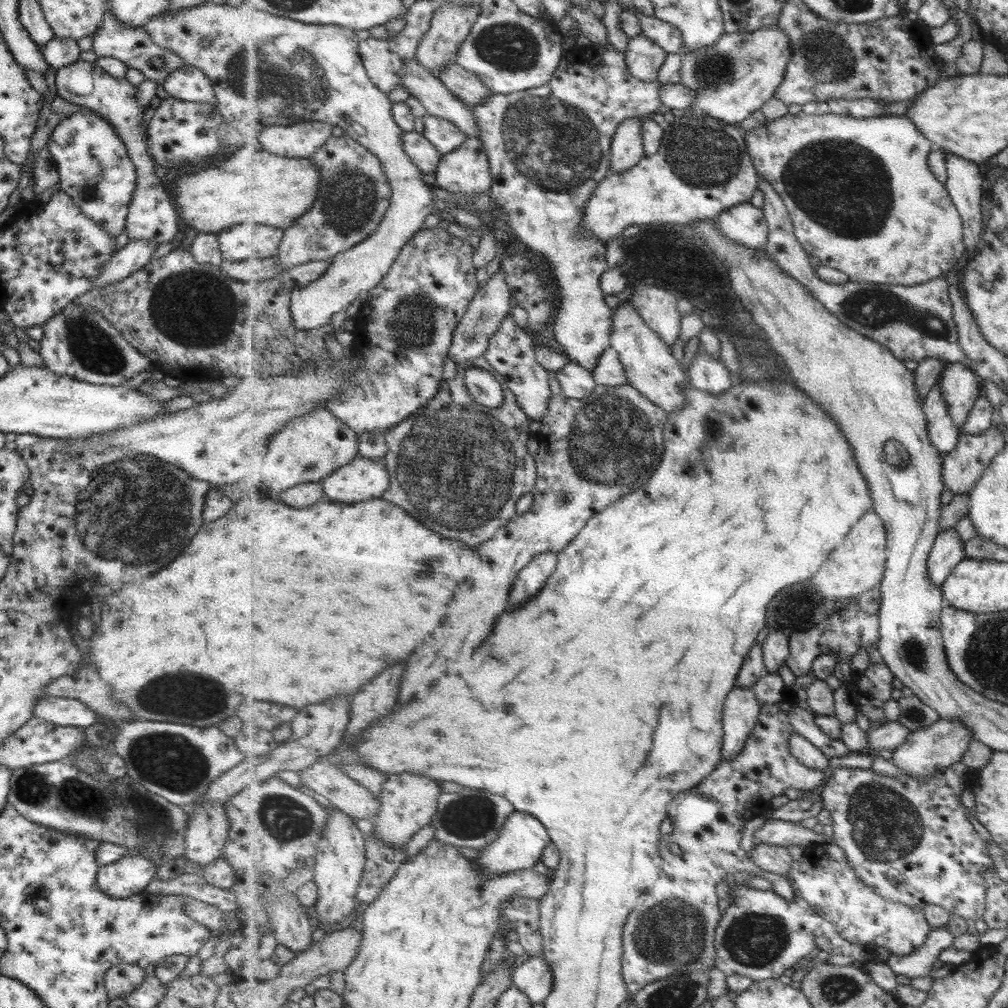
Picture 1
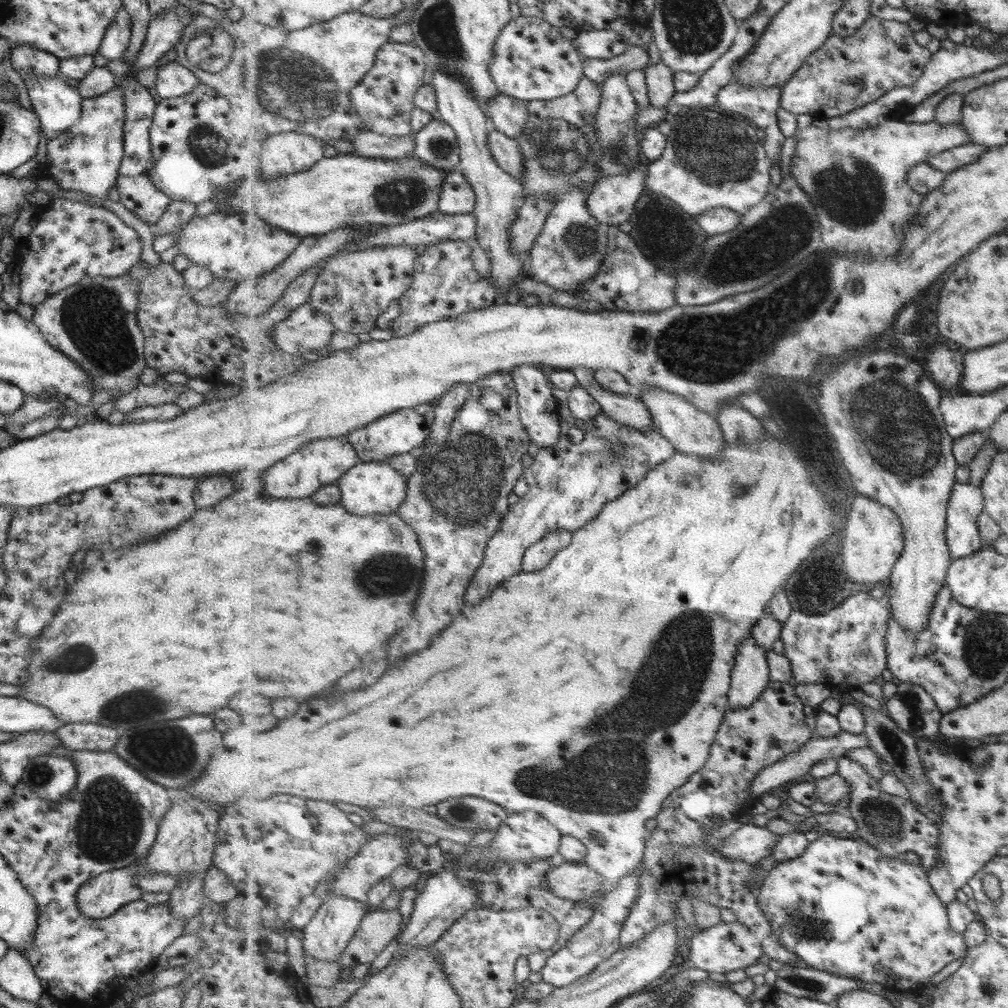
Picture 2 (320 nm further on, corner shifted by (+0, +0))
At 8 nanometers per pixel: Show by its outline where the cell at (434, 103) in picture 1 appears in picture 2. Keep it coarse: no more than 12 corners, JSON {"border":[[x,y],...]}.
{"border":[[499,130],[489,146],[497,164],[520,181],[526,170],[521,145]]}

